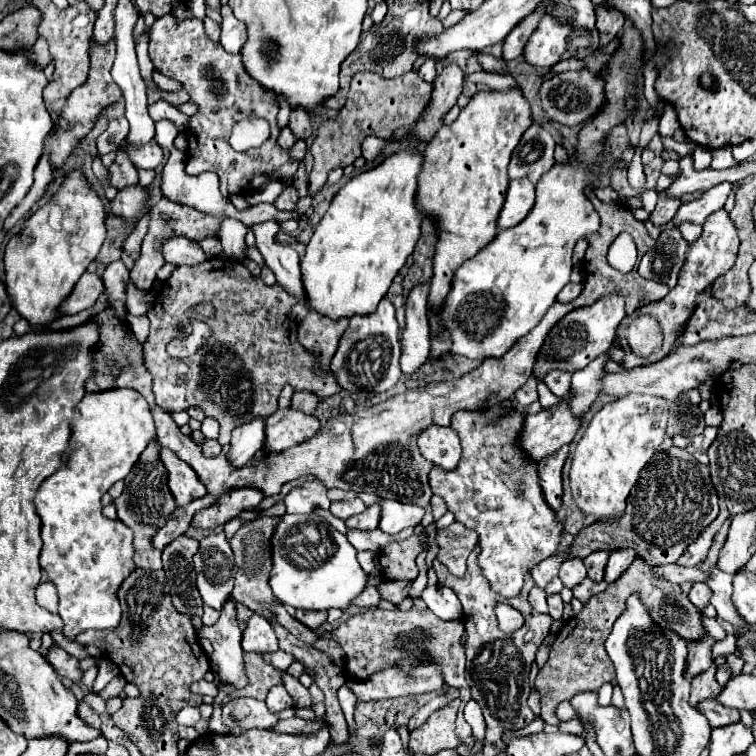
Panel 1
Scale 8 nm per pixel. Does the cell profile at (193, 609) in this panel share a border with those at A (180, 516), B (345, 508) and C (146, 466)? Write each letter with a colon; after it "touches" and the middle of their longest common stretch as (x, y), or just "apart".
A: touches (172, 541)
B: apart
C: touches (162, 559)

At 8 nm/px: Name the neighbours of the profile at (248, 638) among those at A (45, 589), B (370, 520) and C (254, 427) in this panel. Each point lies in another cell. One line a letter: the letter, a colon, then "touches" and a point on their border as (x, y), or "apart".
A: apart
B: apart
C: apart

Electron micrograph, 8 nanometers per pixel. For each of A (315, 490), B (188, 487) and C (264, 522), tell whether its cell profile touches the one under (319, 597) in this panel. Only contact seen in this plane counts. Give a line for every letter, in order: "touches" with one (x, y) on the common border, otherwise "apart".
A: touches (300, 513)
B: apart
C: touches (271, 561)

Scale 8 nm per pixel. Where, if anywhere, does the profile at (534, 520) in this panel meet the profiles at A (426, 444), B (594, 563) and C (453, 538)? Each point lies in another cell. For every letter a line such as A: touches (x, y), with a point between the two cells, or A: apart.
A: touches (460, 453)
B: apart
C: touches (469, 529)

